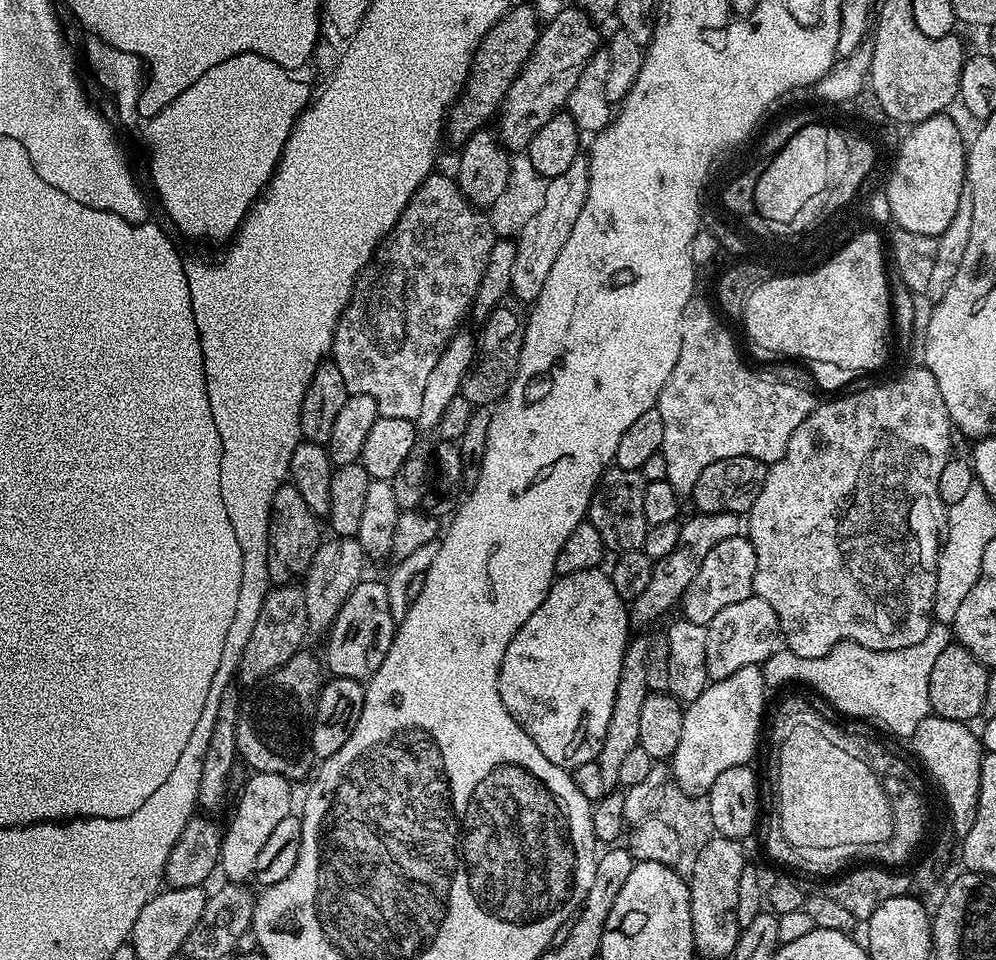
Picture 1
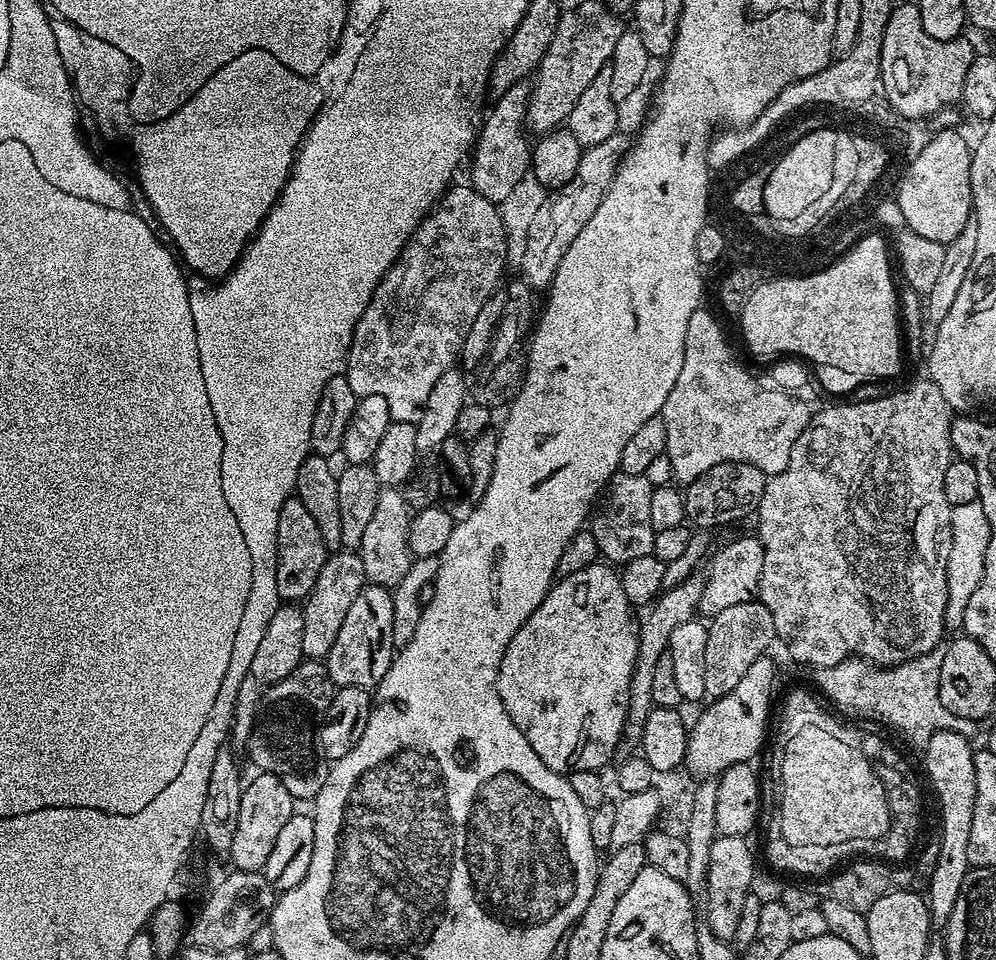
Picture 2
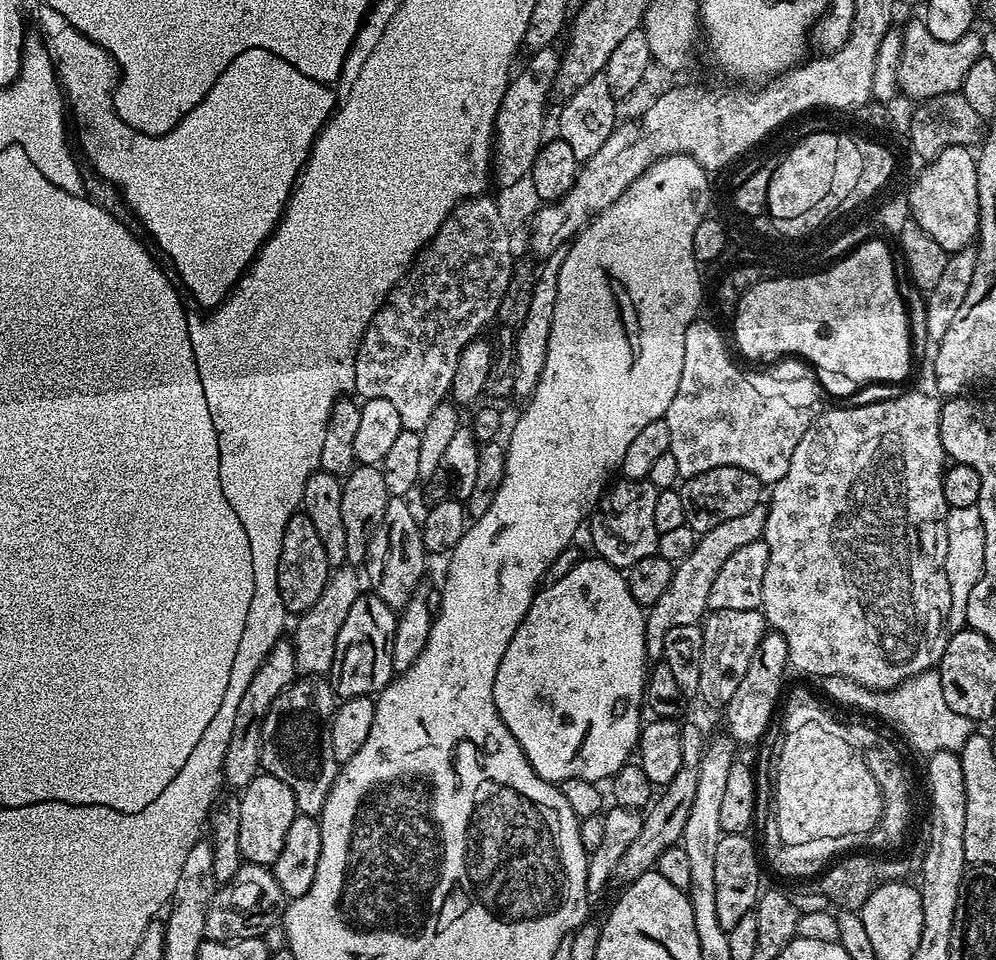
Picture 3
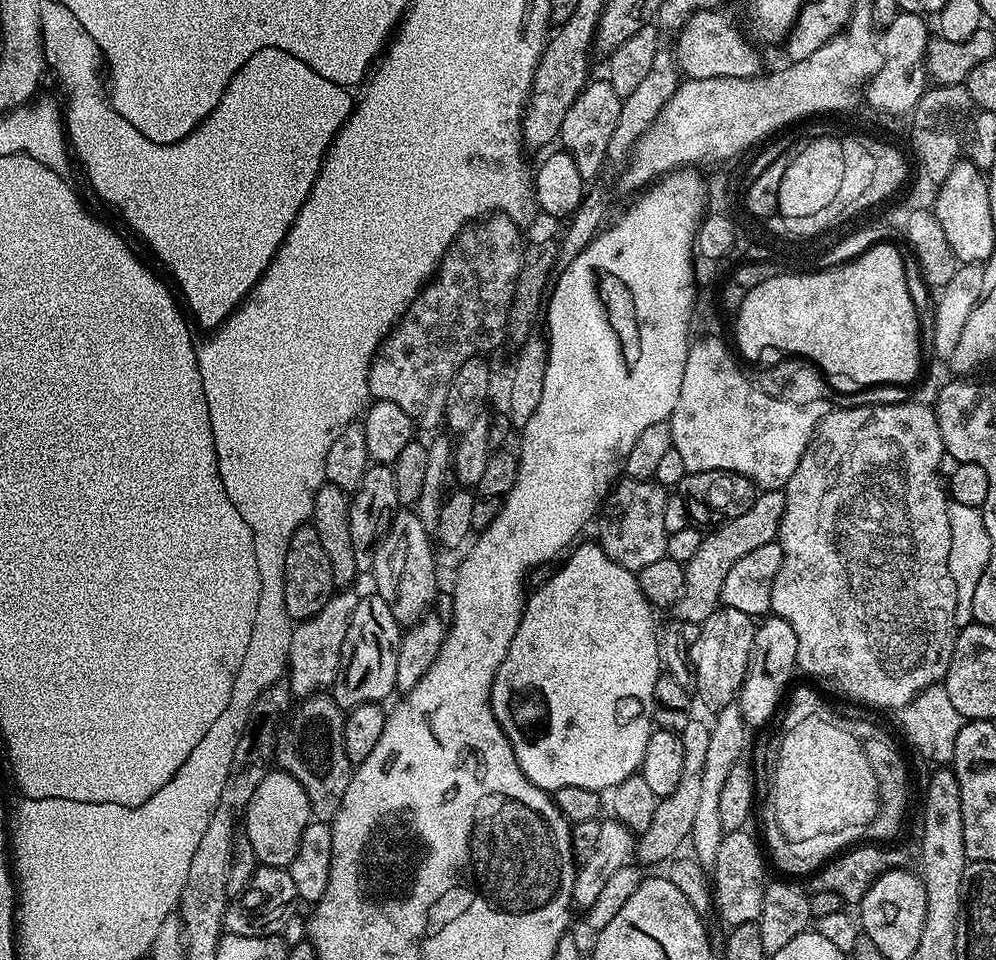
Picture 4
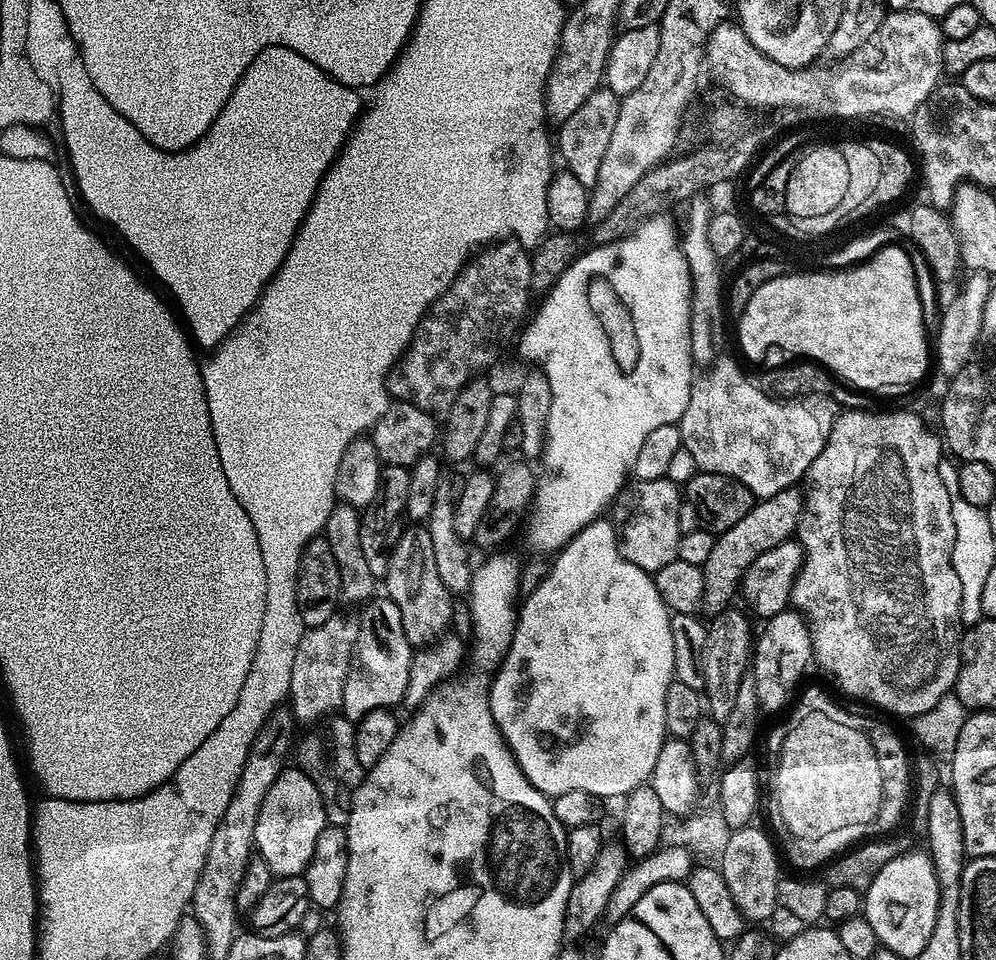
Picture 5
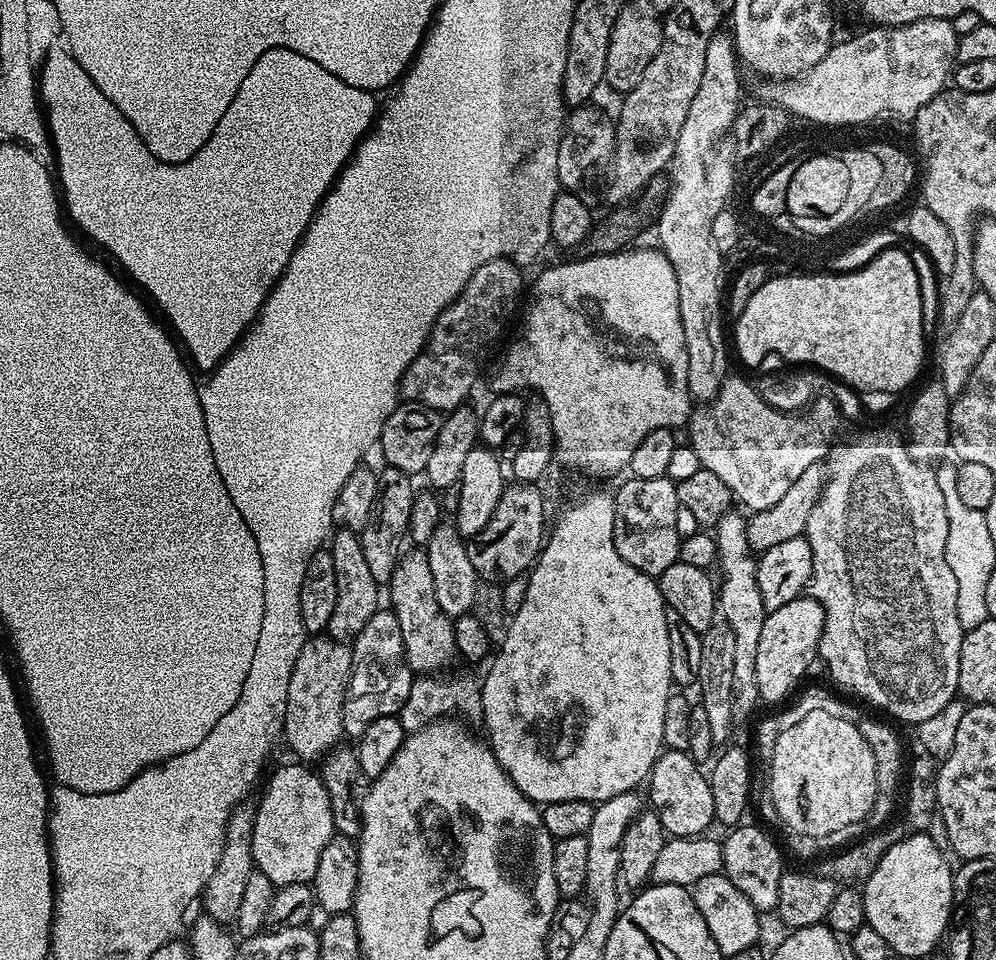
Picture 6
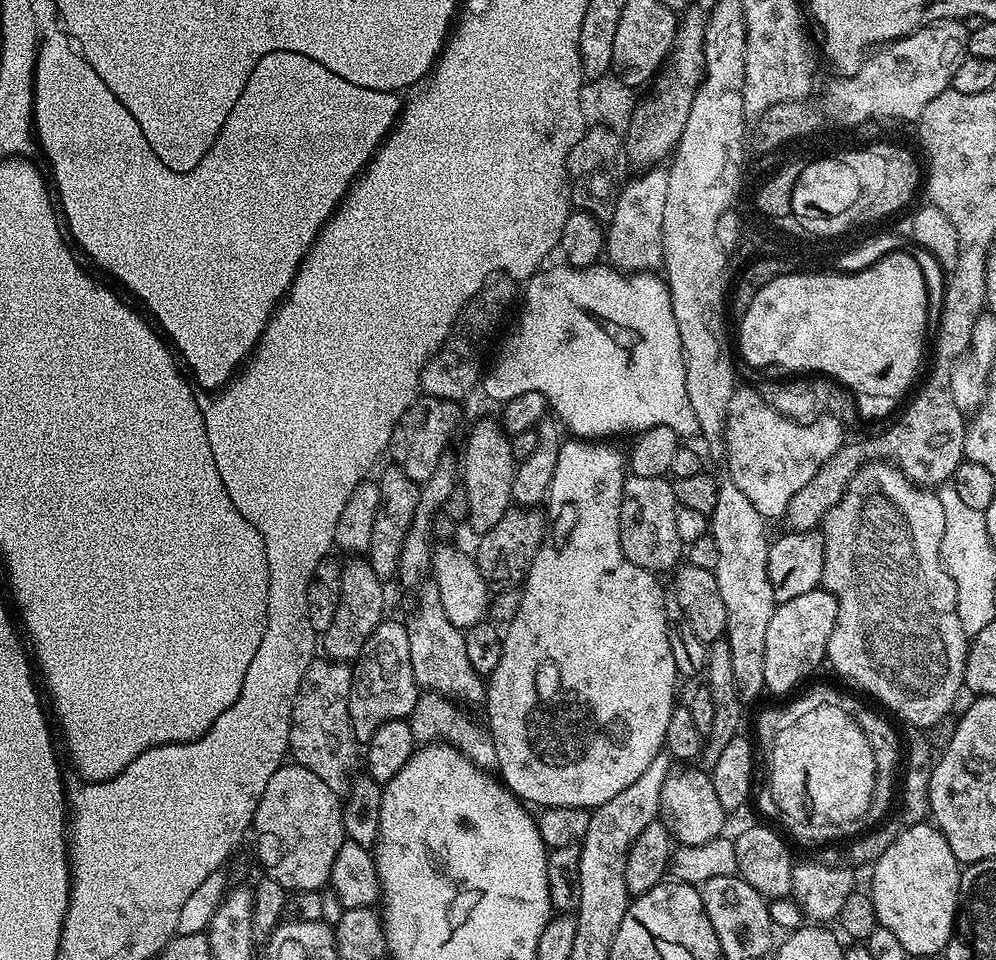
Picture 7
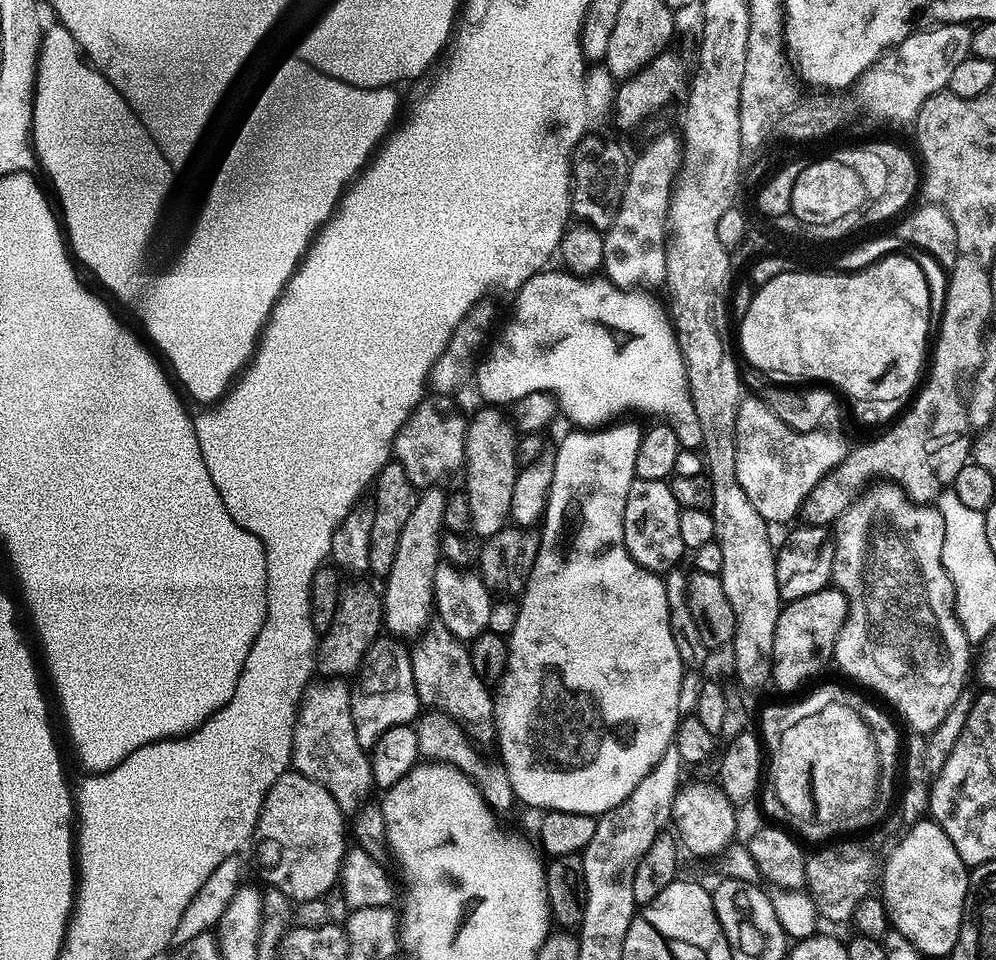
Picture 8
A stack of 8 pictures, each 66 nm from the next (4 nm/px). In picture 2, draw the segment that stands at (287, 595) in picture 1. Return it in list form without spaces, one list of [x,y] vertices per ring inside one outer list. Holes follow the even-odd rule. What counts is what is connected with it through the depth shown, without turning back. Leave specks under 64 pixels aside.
[[[296,606],[277,608],[274,618],[270,618],[270,626],[266,626],[266,634],[262,642],[258,642],[258,650],[250,662],[250,670],[246,670],[246,678],[242,678],[242,686],[238,686],[238,698],[232,715],[230,744],[233,749],[244,750],[248,747],[250,730],[256,721],[256,711],[260,709],[262,698],[270,686],[282,682],[286,674],[290,674],[305,659],[302,650],[302,622],[304,613]]]

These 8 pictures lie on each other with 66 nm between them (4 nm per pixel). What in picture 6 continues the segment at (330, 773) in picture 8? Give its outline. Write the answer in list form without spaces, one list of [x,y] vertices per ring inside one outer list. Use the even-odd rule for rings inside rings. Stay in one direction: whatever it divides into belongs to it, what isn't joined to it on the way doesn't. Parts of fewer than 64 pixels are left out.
[[[312,638],[297,654],[294,670],[288,687],[288,712],[284,716],[283,743],[292,747],[293,757],[304,762],[319,761],[341,743],[345,735],[343,728],[343,702],[347,698],[352,674],[352,649],[347,643],[337,643],[331,638]]]

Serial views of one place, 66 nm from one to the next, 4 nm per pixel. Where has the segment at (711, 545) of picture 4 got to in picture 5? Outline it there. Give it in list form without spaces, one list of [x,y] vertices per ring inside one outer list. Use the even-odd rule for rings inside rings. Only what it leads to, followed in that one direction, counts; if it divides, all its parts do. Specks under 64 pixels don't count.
[[[793,486],[774,494],[768,500],[753,503],[751,510],[734,526],[716,536],[714,550],[702,565],[704,569],[703,611],[717,614],[727,609],[733,602],[732,594],[737,593],[742,577],[752,563],[766,550],[774,550],[782,542],[793,539],[800,526],[800,515],[804,512],[804,497],[799,487]]]

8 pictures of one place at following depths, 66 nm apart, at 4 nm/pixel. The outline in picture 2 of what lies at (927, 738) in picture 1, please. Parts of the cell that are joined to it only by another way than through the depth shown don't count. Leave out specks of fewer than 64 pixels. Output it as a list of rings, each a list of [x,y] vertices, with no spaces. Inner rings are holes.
[[[936,732],[923,745],[924,772],[936,791],[936,800],[940,803],[940,837],[941,849],[937,864],[933,866],[933,874],[926,887],[928,914],[933,925],[943,926],[950,918],[950,910],[954,910],[954,902],[958,902],[958,890],[962,890],[962,882],[970,870],[966,846],[970,842],[970,822],[974,822],[974,794],[976,779],[974,778],[974,748],[971,748],[969,737],[960,732]]]

